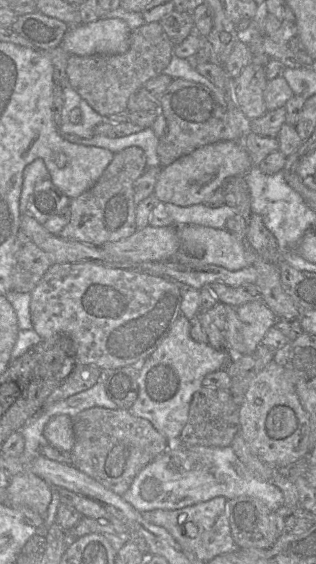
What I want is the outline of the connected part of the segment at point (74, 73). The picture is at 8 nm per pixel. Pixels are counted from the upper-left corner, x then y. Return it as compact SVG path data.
M159 22L146 23L131 31L129 48L125 53L115 55L94 54L88 56L70 55L66 74L70 85L81 98L86 100L97 113L107 117L112 114L127 112L130 96L139 88L144 87L147 81L163 73L163 70L171 61L174 47Z

